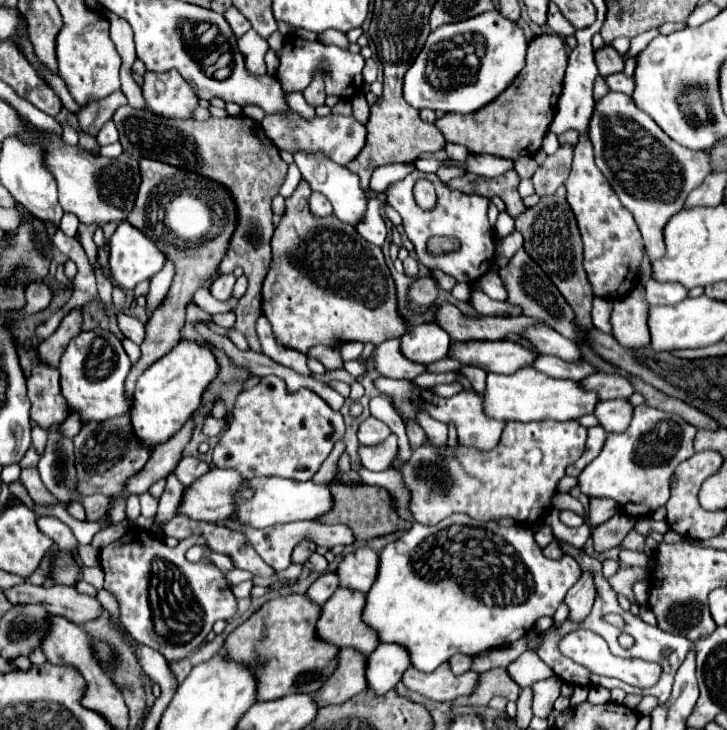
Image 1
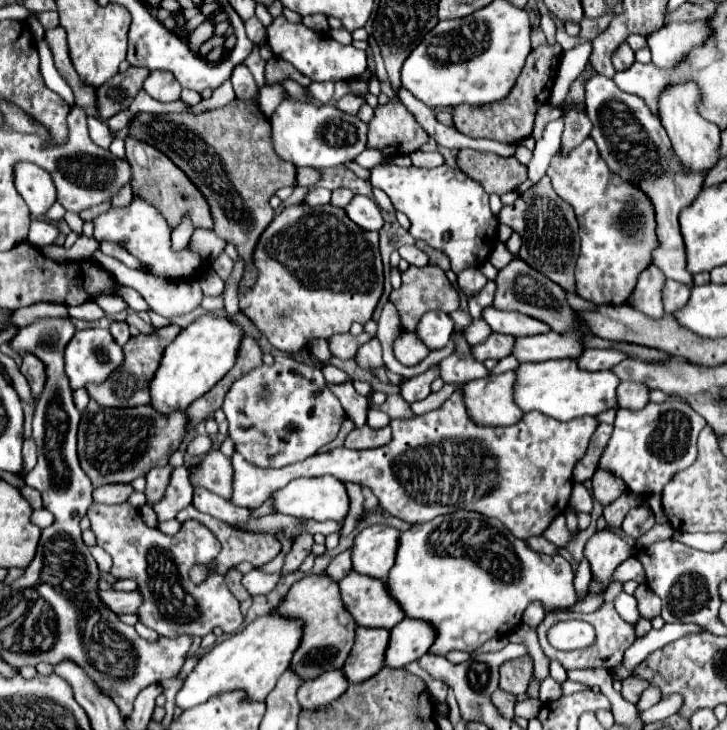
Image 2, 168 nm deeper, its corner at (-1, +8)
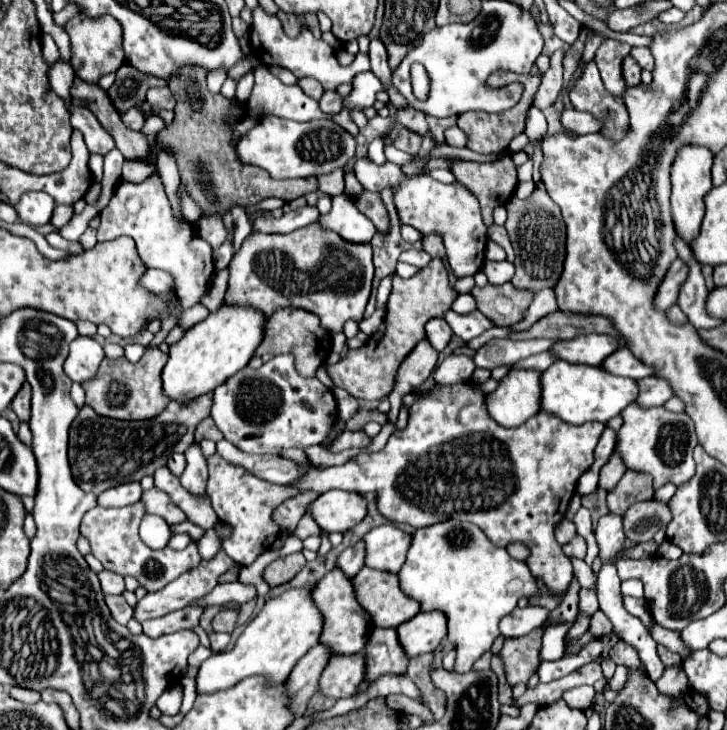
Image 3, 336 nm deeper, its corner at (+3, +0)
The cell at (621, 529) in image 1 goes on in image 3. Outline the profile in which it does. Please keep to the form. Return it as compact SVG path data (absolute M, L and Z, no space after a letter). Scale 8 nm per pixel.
M628 469L620 479L620 483L608 491L608 509L610 513L624 515L626 509L636 501L646 501L652 497L654 497L654 487L650 475Z

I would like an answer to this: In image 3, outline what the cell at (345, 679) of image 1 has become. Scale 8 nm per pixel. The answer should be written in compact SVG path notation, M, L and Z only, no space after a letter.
M372 629L368 637L366 653L366 681L376 679L384 673L406 673L410 663L404 653L396 629Z

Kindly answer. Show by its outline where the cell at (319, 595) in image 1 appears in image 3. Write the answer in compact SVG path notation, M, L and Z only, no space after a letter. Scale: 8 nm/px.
M358 541L356 545L350 545L340 553L336 565L346 573L346 577L354 577L364 567L364 557L366 557L366 547L362 541Z

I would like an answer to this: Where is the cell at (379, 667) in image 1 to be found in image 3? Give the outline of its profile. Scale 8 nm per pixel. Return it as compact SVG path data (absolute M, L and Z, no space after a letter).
M422 611L414 619L398 627L400 643L406 655L412 659L416 655L434 651L448 633L448 621L442 611Z

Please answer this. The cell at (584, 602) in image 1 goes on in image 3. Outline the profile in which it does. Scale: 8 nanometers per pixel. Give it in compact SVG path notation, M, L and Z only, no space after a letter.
M614 513L602 515L594 533L596 533L598 547L600 547L600 557L604 561L616 561L616 555L624 549L624 541L626 541L622 517Z

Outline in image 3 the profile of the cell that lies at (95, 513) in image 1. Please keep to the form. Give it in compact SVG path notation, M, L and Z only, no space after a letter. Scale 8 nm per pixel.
M126 483L122 487L114 487L104 491L98 497L100 507L126 507L132 503L138 503L142 497L142 487L140 483Z

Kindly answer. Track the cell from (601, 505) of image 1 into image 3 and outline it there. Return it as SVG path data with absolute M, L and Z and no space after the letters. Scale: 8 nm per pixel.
M614 451L612 457L610 457L610 461L600 471L600 485L598 487L610 491L610 487L616 487L618 479L622 479L624 473L626 473L626 465L624 465L620 453Z

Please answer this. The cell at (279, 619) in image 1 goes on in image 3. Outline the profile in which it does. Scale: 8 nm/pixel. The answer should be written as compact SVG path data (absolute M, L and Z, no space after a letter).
M334 567L330 573L326 573L314 587L314 599L324 615L324 631L320 641L332 647L334 653L338 655L352 655L358 653L366 647L368 643L368 633L370 633L370 615L360 607L352 581L338 569Z

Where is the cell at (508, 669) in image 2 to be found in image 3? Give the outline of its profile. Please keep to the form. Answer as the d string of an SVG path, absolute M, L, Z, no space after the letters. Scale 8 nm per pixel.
M538 627L530 635L504 641L500 655L502 655L504 667L506 667L506 677L508 677L510 685L528 681L532 677L532 673L538 669L542 633L544 633L544 629Z

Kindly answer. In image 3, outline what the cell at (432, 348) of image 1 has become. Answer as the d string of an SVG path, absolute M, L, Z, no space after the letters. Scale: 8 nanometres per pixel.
M430 319L426 323L426 337L430 339L430 343L436 351L442 351L452 337L452 329L448 327L448 323L444 319Z

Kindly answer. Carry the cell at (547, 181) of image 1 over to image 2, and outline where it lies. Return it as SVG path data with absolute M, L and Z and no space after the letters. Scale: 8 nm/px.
M570 109L564 113L564 133L560 153L568 155L574 147L578 147L590 135L590 119L582 109Z

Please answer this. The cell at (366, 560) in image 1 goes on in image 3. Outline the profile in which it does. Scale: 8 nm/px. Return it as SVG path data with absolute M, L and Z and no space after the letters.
M380 525L374 527L364 537L366 543L366 565L398 573L406 561L406 553L412 543L412 535L406 535L394 525Z

